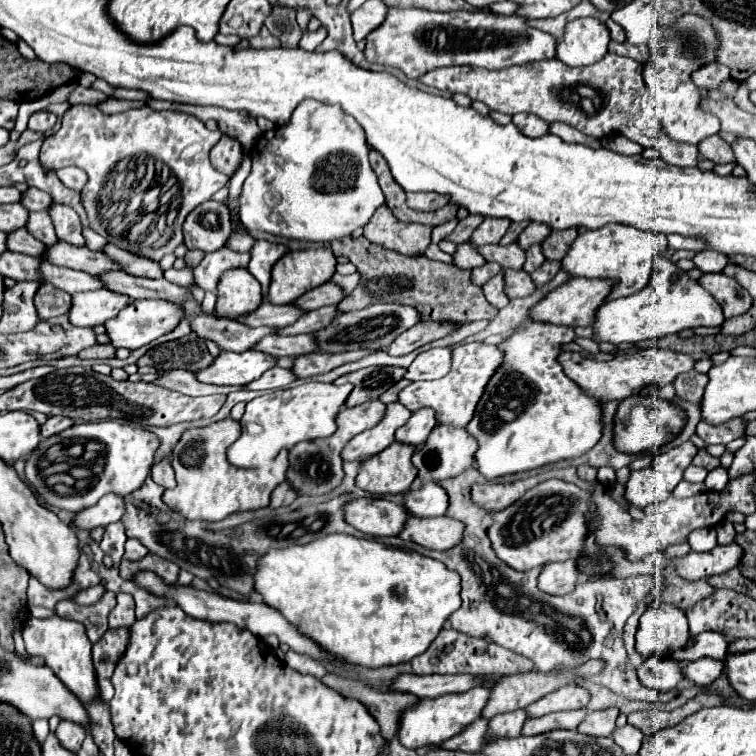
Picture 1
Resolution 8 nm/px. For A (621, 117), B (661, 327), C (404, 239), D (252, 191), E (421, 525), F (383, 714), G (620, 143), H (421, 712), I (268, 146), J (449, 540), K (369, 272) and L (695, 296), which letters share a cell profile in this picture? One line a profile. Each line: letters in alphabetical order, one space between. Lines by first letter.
A
B L
C
D I
E J
F
G
H
K

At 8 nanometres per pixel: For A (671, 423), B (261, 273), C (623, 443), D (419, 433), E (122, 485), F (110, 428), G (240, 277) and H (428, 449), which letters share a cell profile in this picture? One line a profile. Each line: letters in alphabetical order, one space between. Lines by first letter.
A C
B
D
E F
G
H

